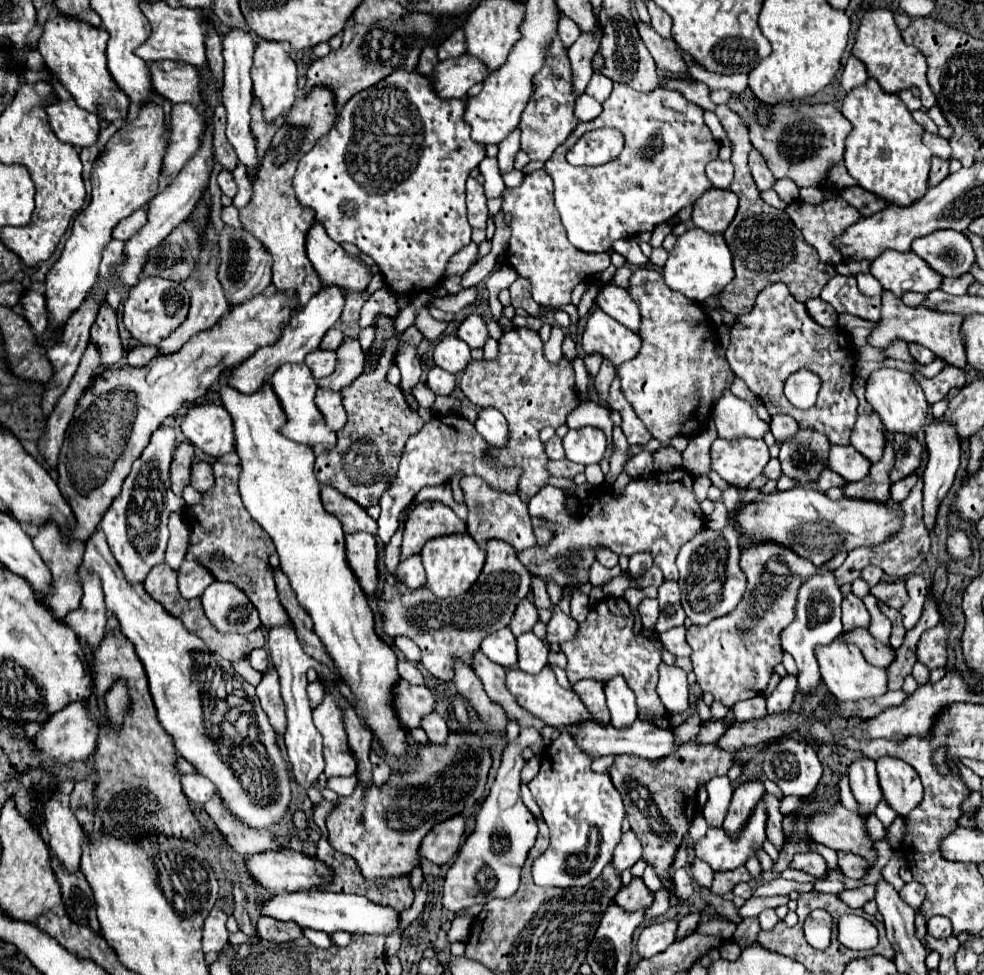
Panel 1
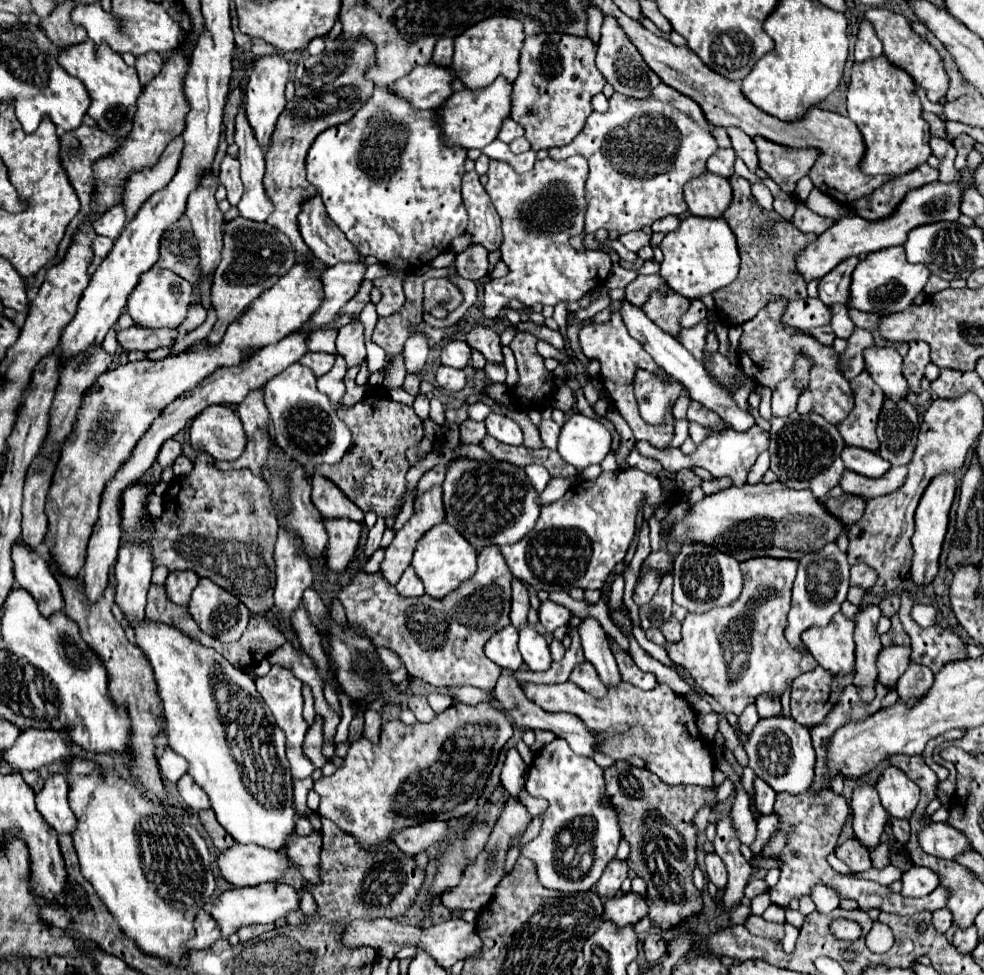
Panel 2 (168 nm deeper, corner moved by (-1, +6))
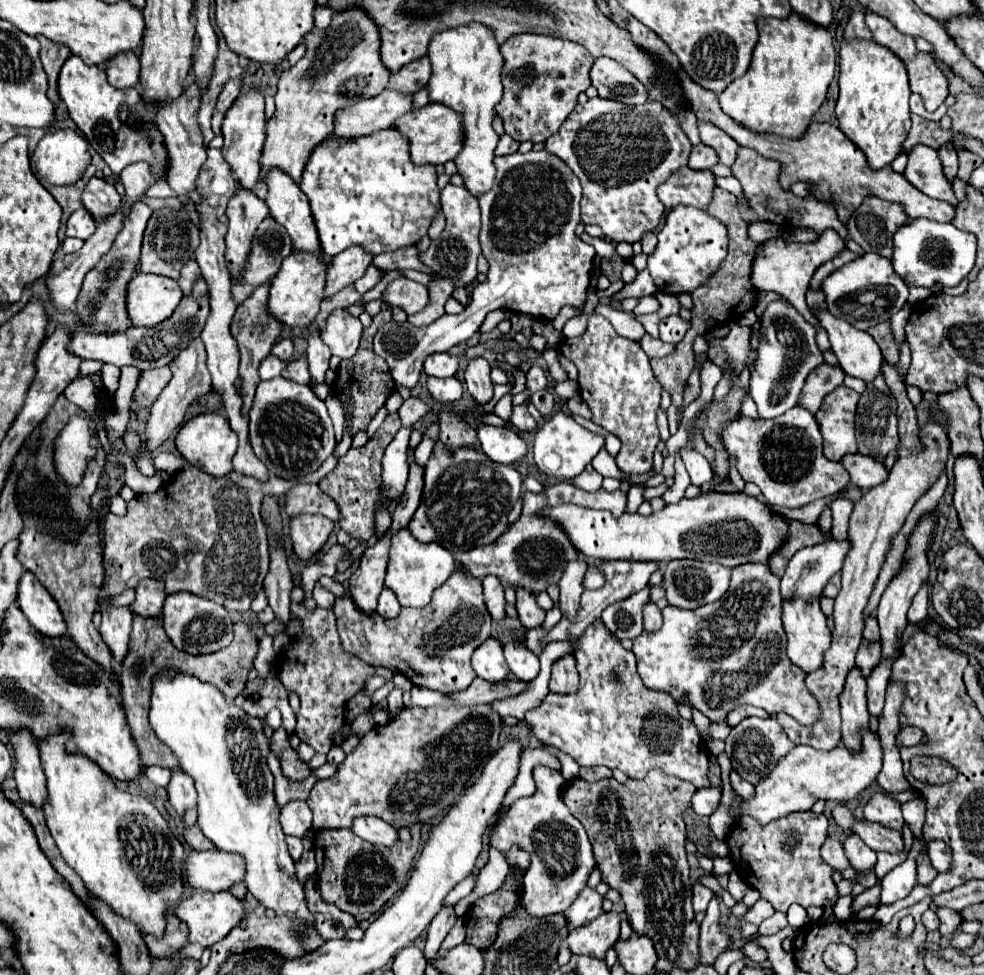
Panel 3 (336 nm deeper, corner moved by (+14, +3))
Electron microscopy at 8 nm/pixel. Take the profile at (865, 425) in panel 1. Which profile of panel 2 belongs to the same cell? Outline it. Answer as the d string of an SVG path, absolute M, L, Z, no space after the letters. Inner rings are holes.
M862 370L854 380L850 380L850 386L854 390L856 406L848 418L838 424L838 430L848 446L878 452L880 440L876 436L876 424L884 406L884 394L872 376L868 376L868 370Z

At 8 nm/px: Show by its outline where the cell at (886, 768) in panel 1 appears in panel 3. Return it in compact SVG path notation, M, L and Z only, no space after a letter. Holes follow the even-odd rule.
M883 791L875 793L871 797L871 801L865 807L865 819L879 823L887 829L895 829L895 831L903 831L903 815L901 815L901 805L897 801L891 799L891 795L885 795Z

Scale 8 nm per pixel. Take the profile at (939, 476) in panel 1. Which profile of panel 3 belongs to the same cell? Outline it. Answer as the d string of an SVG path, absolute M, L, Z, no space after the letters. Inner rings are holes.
M921 519L917 523L917 527L911 533L905 557L903 557L903 565L901 565L899 573L895 575L895 579L885 589L885 593L881 597L881 603L877 607L877 619L879 619L879 627L881 627L881 641L879 641L881 643L881 659L879 659L879 663L883 663L883 661L895 661L901 655L901 635L903 635L905 627L909 625L909 621L907 621L907 609L911 605L913 595L919 591L921 583L929 575L929 563L927 563L927 555L925 555L927 551L925 549L927 549L927 543L929 543L931 529L933 529L933 519Z

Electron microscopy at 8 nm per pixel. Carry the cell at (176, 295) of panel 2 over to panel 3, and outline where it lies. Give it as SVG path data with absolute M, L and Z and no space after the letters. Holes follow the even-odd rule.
M137 273L127 289L127 313L137 327L153 327L169 319L183 293L177 281L159 275Z

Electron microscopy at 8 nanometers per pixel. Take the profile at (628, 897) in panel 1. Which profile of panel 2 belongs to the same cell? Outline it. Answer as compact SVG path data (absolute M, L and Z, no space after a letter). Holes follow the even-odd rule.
M636 892L618 894L618 896L612 896L604 902L604 918L614 920L616 926L636 924L646 914L648 914L646 898Z

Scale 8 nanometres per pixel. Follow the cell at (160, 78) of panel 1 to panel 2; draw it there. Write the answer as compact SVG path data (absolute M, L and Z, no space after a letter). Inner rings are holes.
M146 52L144 56L138 56L136 58L136 70L138 70L140 84L146 86L154 76L158 76L162 64L164 64L164 58L158 52Z

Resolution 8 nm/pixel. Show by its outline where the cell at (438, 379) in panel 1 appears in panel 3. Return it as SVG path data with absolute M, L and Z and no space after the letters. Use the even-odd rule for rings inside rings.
M429 377L427 387L433 399L437 399L439 403L453 403L453 401L459 401L463 395L463 387L457 381L457 377L447 377L447 379Z

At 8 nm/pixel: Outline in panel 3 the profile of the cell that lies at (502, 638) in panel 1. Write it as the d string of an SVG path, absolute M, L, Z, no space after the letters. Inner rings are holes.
M487 639L481 647L477 647L471 659L471 667L477 677L489 683L497 683L509 677L509 667L505 667L503 659L503 645L495 639Z

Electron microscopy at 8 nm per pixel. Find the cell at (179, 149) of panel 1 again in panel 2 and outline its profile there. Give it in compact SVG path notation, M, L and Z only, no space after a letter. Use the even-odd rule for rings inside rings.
M178 136L166 146L166 150L160 156L160 162L152 170L136 172L130 176L128 190L124 194L124 210L128 214L128 220L132 220L132 216L136 216L138 208L144 204L144 200L148 196L152 196L152 192L164 188L164 184L168 184L172 180L172 176L178 170L182 148L184 148L184 140L182 140L182 136Z

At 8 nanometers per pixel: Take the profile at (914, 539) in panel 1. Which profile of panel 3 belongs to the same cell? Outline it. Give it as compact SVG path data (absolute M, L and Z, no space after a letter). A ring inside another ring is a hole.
M929 421L921 427L921 443L923 449L917 453L911 453L899 445L899 459L893 465L889 479L863 493L863 497L855 503L855 509L851 513L849 521L849 541L851 541L851 551L843 563L841 569L841 591L834 599L833 619L835 619L835 629L833 629L833 641L829 651L825 651L827 665L821 669L807 673L807 689L815 695L815 699L821 705L823 717L819 723L813 727L805 727L797 723L795 719L786 713L776 715L777 722L787 733L787 737L795 745L809 745L813 749L821 751L831 751L833 747L839 745L841 741L841 713L839 713L839 695L843 691L845 679L849 671L855 667L855 653L857 647L863 639L863 627L865 627L865 607L869 601L869 595L873 591L873 585L879 577L881 565L885 561L885 555L891 545L891 537L903 527L905 517L909 515L911 507L915 501L929 491L929 487L937 481L939 473L945 469L945 461L949 457L949 439L943 423Z

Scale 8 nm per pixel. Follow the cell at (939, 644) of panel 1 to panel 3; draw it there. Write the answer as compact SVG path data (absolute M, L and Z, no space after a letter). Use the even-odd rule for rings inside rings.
M925 581L909 607L909 613L907 613L909 623L919 623L923 617L927 617L927 599L929 599L929 593L927 593L927 581Z

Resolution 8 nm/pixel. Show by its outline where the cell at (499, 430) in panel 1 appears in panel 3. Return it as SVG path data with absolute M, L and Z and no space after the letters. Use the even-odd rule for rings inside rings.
M483 425L477 429L481 451L495 463L513 465L523 461L527 453L525 441L511 427L491 427Z

